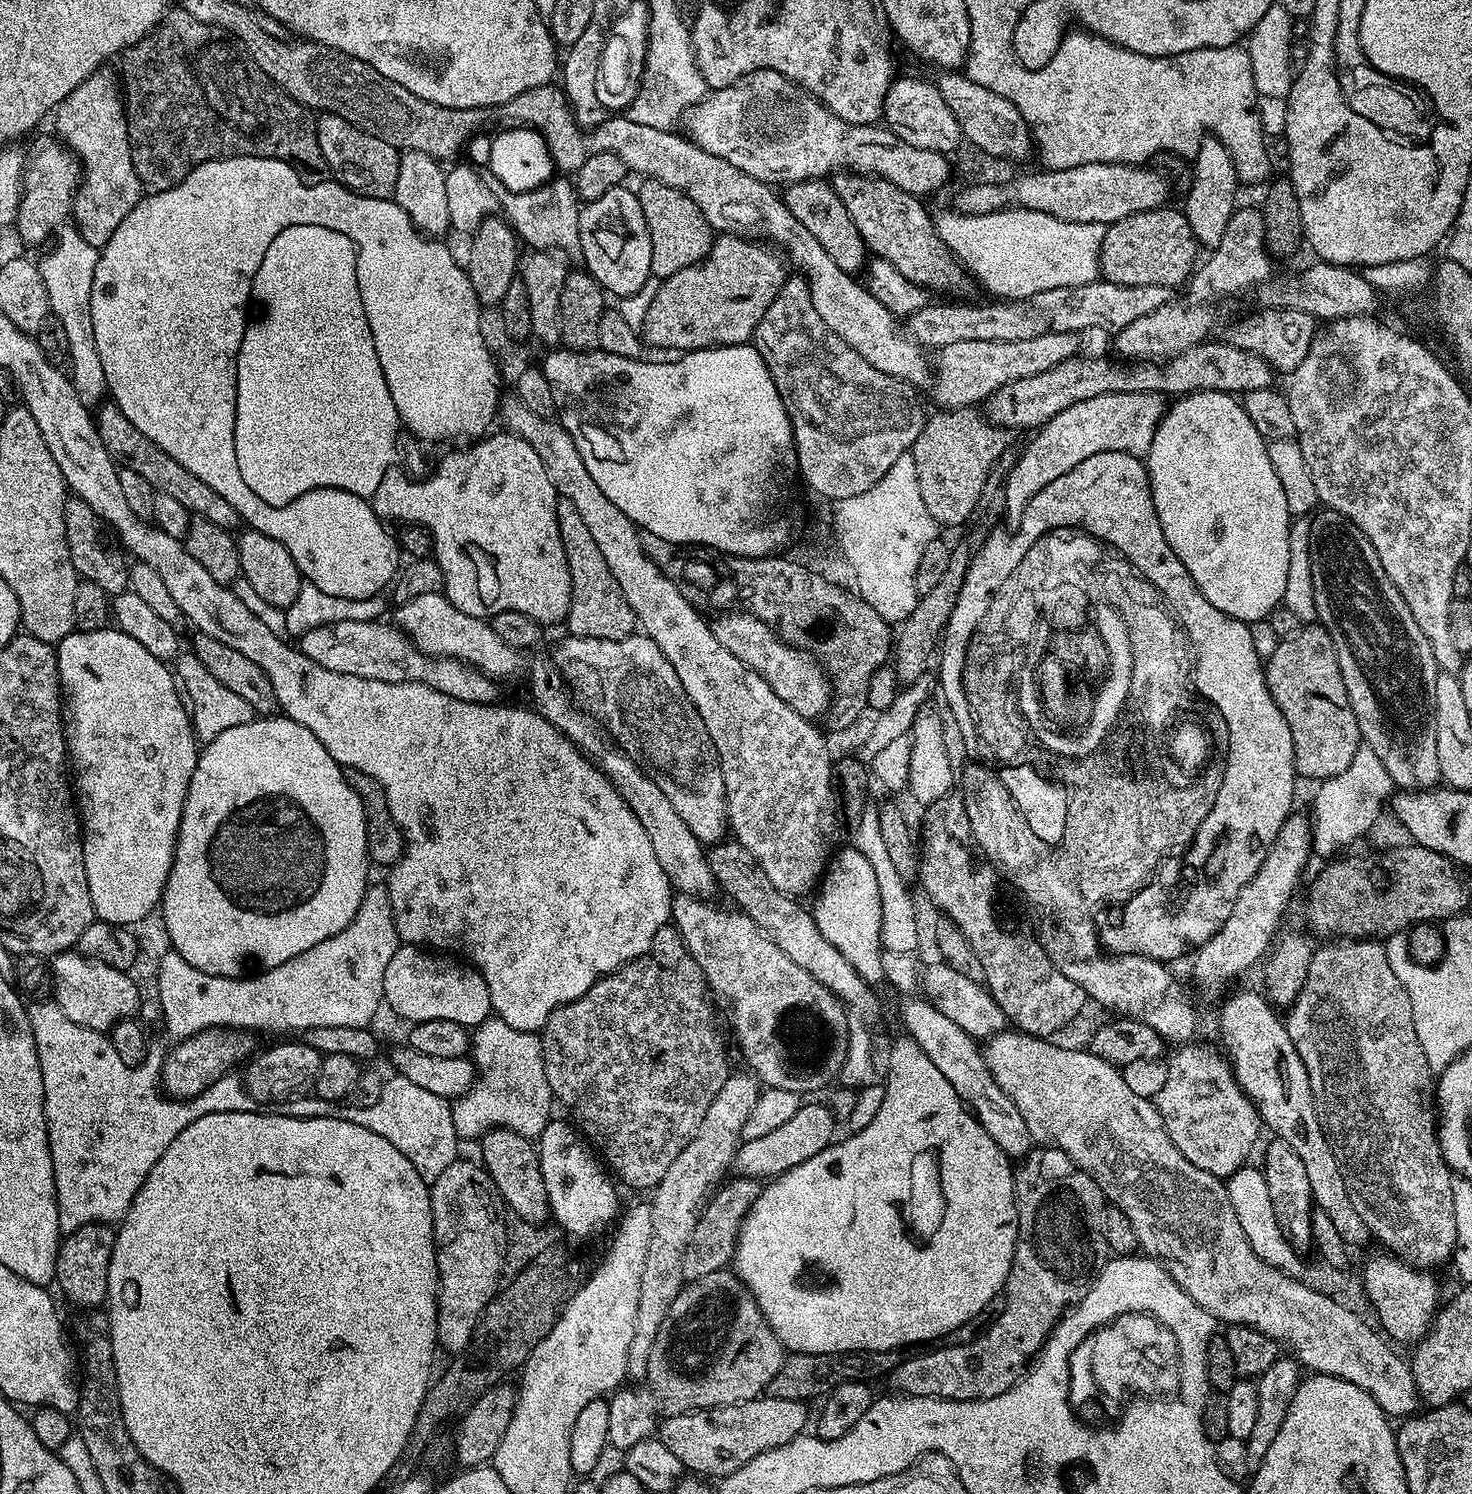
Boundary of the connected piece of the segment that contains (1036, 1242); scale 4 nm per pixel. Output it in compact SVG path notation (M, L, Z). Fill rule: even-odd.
M1036 1146L1027 1156L1019 1161L1018 1167L1014 1172L1016 1182L1016 1225L1018 1226L1018 1234L1016 1235L1016 1249L1014 1250L1014 1258L1010 1266L1010 1274L1008 1275L1008 1283L1004 1285L1003 1296L1006 1298L1006 1310L1002 1310L1002 1314L997 1316L979 1336L975 1336L970 1342L966 1342L962 1346L936 1346L933 1352L924 1352L928 1350L920 1350L917 1356L909 1355L903 1362L890 1373L890 1380L897 1393L905 1396L925 1396L926 1398L938 1398L939 1400L985 1400L986 1398L994 1398L998 1394L1002 1394L1006 1390L1010 1390L1018 1381L1029 1371L1030 1365L1040 1355L1041 1348L1048 1340L1048 1336L1052 1333L1052 1328L1060 1317L1068 1311L1072 1305L1078 1303L1082 1298L1086 1298L1086 1294L1090 1290L1090 1286L1094 1286L1094 1282L1098 1278L1098 1274L1104 1268L1110 1259L1110 1253L1106 1246L1106 1237L1102 1234L1102 1214L1106 1207L1106 1201L1102 1190L1098 1186L1098 1182L1094 1182L1094 1178L1090 1178L1088 1174L1083 1172L1065 1154L1062 1150L1051 1146Z

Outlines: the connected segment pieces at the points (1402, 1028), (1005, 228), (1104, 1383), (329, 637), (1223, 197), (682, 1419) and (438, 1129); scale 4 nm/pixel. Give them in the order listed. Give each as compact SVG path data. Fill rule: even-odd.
M1347 938L1337 939L1335 942L1324 942L1321 948L1317 947L1312 953L1312 961L1309 964L1309 969L1306 972L1306 980L1302 983L1301 992L1298 994L1291 1007L1287 1009L1286 1023L1288 1025L1288 1033L1294 1042L1294 1046L1298 1050L1298 1054L1302 1058L1302 1066L1306 1066L1306 1074L1310 1078L1310 1090L1314 1098L1314 1110L1318 1114L1318 1122L1322 1126L1324 1136L1330 1142L1330 1150L1334 1150L1334 1158L1338 1162L1338 1170L1342 1174L1342 1182L1346 1182L1346 1194L1350 1194L1350 1202L1354 1202L1354 1210L1358 1210L1358 1215L1362 1217L1362 1222L1366 1222L1369 1233L1373 1237L1376 1236L1381 1240L1383 1247L1387 1249L1391 1255L1400 1257L1406 1264L1411 1264L1412 1267L1421 1270L1436 1270L1439 1264L1446 1265L1453 1259L1453 1252L1456 1246L1455 1240L1455 1216L1454 1216L1454 1190L1452 1189L1452 1182L1454 1173L1449 1168L1448 1163L1444 1160L1444 1155L1440 1149L1440 1142L1438 1139L1438 1113L1436 1111L1436 1086L1434 1083L1434 1074L1430 1070L1430 1062L1426 1062L1426 1054L1422 1054L1422 1042L1418 1042L1418 1034L1414 1030L1414 1014L1410 1010L1410 998L1406 994L1406 990L1402 986L1402 982L1398 982L1398 977L1394 974L1394 970L1390 970L1390 958L1386 958L1386 950L1384 944L1377 942L1372 938L1365 938L1363 940L1350 940Z
M1019 206L969 217L955 210L937 211L932 221L942 242L946 242L973 281L981 284L990 297L1004 302L1024 300L1062 286L1089 284L1100 276L1098 228L1094 224L1054 220Z
M1131 1312L1114 1318L1102 1328L1091 1332L1072 1351L1068 1359L1068 1400L1073 1409L1085 1421L1092 1422L1095 1416L1115 1417L1125 1403L1124 1396L1135 1394L1140 1398L1164 1398L1175 1393L1180 1386L1180 1347L1166 1326L1145 1312Z
M367 620L318 626L299 637L298 647L302 654L306 654L306 658L338 674L354 674L358 678L370 678L378 682L418 682L462 702L492 704L497 699L497 681L489 680L483 672L460 660L451 660L449 656L428 656L420 652L399 627L384 623Z
M1211 134L1205 135L1191 164L1192 185L1188 188L1188 197L1184 200L1182 211L1197 241L1203 247L1205 244L1205 249L1211 250L1222 242L1222 234L1226 234L1226 226L1230 226L1232 213L1238 207L1236 191L1242 188L1242 181L1236 172L1230 150Z
M767 1394L747 1400L744 1404L727 1404L717 1408L699 1408L696 1412L683 1412L677 1416L664 1416L658 1424L658 1438L678 1457L689 1473L701 1478L723 1478L734 1474L750 1458L758 1458L766 1450L774 1450L805 1431L804 1423L808 1420L809 1405L803 1400L774 1398Z
M392 1074L385 1079L382 1098L378 1098L374 1106L349 1111L346 1119L358 1126L366 1126L366 1130L374 1130L374 1134L382 1134L390 1146L402 1150L402 1154L410 1158L410 1166L418 1170L423 1180L431 1182L438 1178L438 1174L442 1174L442 1170L446 1170L446 1166L458 1159L458 1137L451 1110L449 1101L443 1096L422 1090L422 1086L410 1082L410 1078Z

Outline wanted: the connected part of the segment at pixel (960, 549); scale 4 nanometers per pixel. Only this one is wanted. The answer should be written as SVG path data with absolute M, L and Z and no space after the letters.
M953 543L948 553L946 571L942 574L941 580L931 590L923 592L917 599L914 610L906 619L900 621L894 636L894 667L901 685L907 686L925 679L927 672L924 671L927 670L928 663L930 668L937 655L940 637L944 635L944 627L954 610L954 602L958 602L958 593L962 591L962 582L966 582L966 570L973 555L973 545Z

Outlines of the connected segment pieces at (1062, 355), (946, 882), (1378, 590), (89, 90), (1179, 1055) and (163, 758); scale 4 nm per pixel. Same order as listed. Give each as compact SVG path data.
M1047 332L1038 338L1026 338L1014 342L954 342L954 346L939 349L937 356L940 357L934 360L936 385L932 388L932 396L940 403L937 405L941 409L983 405L988 397L994 395L1002 386L1006 386L1006 382L1042 374L1058 366L1058 362L1066 362L1071 356L1077 355L1081 351L1080 340L1081 337L1075 332Z
M960 794L943 796L927 805L923 812L924 829L918 832L918 883L924 887L936 912L951 919L970 942L982 962L986 989L1007 1020L1025 1036L1050 1038L1054 1030L1066 1026L1070 1018L1085 1011L1082 986L1070 982L1062 970L1055 968L1033 929L1031 932L1028 928L1015 928L1000 917L996 896L992 893L998 876L991 867L976 864L972 857L973 837L963 797Z
M1332 508L1317 511L1311 519L1309 536L1310 574L1313 575L1316 619L1330 634L1346 682L1346 694L1360 727L1360 739L1378 758L1390 774L1393 785L1400 790L1427 790L1441 783L1436 738L1436 709L1434 686L1438 669L1434 650L1426 642L1426 634L1418 630L1410 615L1410 606L1398 594L1398 586L1390 582L1374 546L1345 516Z
M102 66L97 72L90 74L54 109L55 135L63 140L65 146L74 153L82 165L82 183L79 188L75 189L72 202L74 227L90 246L97 249L103 248L106 242L110 242L122 218L126 218L126 214L130 214L130 210L134 210L136 203L142 199L142 183L134 170L134 162L130 156L128 118L122 99L122 84L117 73L113 69L111 72L110 69L111 67Z
M1180 1046L1175 1049L1172 1060L1167 1061L1166 1083L1154 1097L1154 1103L1166 1130L1170 1134L1170 1142L1182 1150L1198 1170L1206 1170L1210 1174L1227 1178L1233 1176L1239 1168L1249 1163L1248 1155L1262 1133L1262 1121L1256 1107L1252 1105L1246 1093L1238 1086L1232 1073L1232 1065L1219 1051L1212 1048L1192 1048Z
M105 626L89 632L74 630L66 638L62 638L60 643L55 645L55 649L56 674L60 678L62 704L66 709L64 720L66 752L70 757L70 772L74 777L74 796L78 801L78 815L84 842L86 882L90 886L90 898L94 902L96 920L117 926L136 926L132 924L146 919L151 912L155 913L160 901L164 899L164 887L172 869L172 858L176 853L176 834L180 829L180 818L190 778L194 774L194 766L198 759L198 741L196 733L192 730L192 718L178 691L178 681L173 669L165 661L154 658L154 654L150 654L146 646L142 646L135 638L130 638L130 634L121 632L119 628Z

